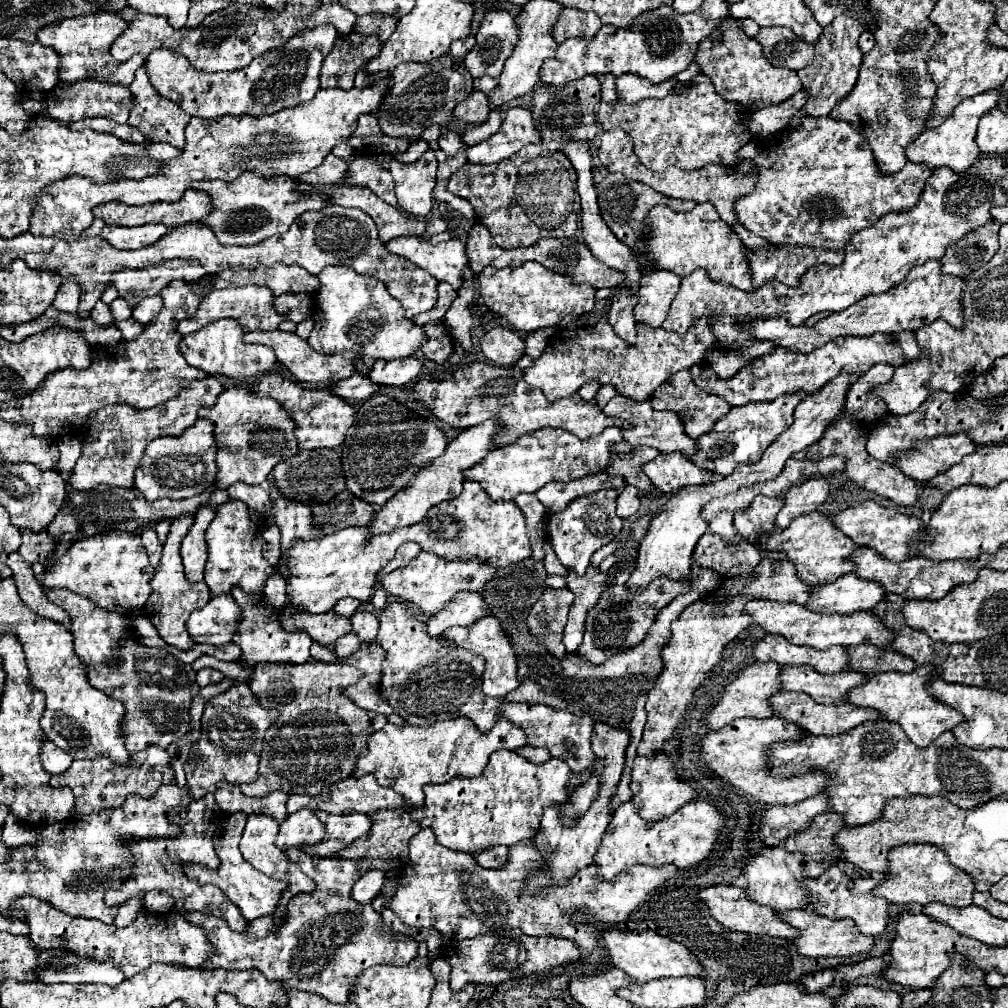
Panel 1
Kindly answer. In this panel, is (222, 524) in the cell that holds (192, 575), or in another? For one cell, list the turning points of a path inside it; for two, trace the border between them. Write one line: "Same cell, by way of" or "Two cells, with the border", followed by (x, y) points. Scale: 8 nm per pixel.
Two cells, with the border (203, 581), (206, 562), (208, 561), (208, 547), (205, 535), (208, 526), (210, 526), (212, 520), (215, 518), (215, 510)

